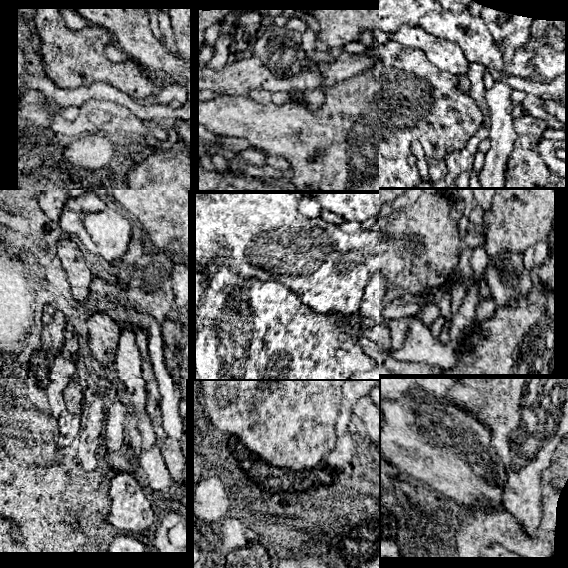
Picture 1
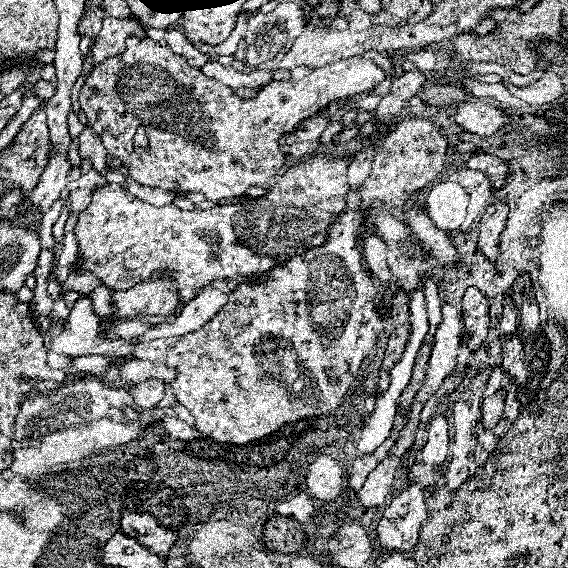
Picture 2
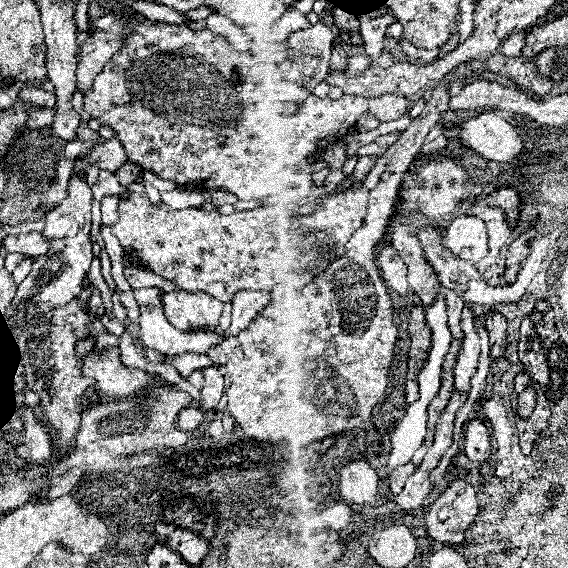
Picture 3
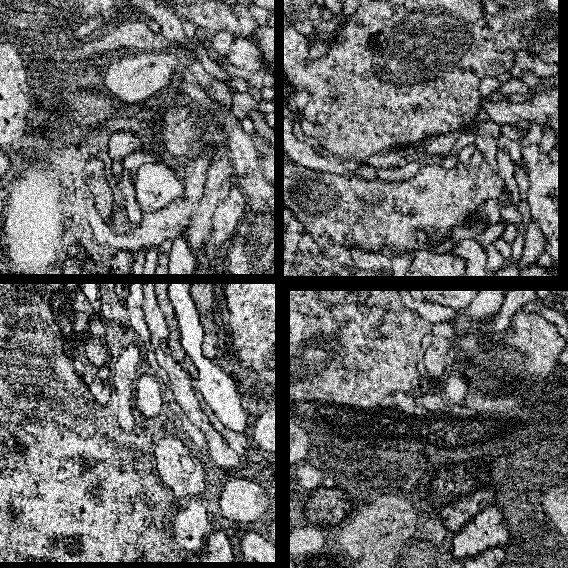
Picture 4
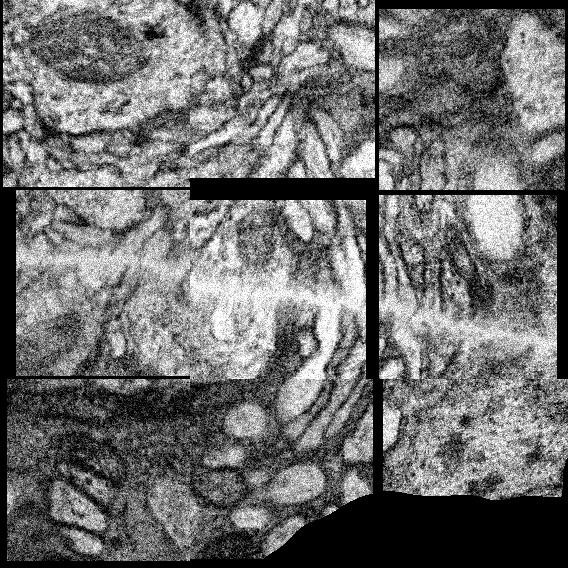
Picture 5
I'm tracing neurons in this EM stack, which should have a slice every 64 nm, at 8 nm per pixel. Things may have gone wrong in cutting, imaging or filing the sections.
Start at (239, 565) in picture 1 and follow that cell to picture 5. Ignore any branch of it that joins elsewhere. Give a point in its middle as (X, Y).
(220, 488)

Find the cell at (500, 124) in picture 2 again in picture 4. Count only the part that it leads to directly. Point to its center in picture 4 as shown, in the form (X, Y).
(132, 80)

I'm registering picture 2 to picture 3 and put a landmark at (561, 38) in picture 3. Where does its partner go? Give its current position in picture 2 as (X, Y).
(541, 21)

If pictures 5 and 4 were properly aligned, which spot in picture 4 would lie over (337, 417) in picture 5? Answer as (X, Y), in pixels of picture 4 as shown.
(204, 442)

